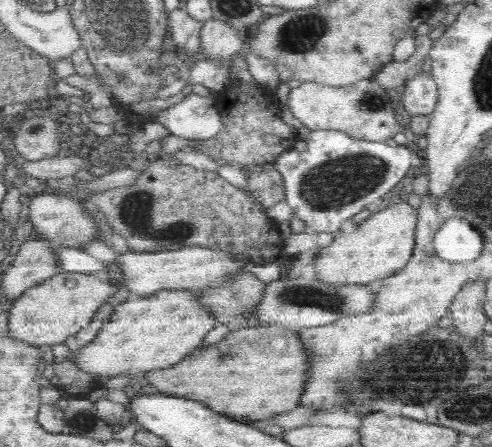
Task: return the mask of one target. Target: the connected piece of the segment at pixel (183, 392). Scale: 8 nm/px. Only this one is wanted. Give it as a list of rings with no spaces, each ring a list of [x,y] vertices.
[[[269,324],[268,326],[230,330],[219,343],[196,348],[179,363],[161,367],[161,369],[149,369],[138,375],[145,377],[149,384],[157,387],[157,391],[201,400],[223,416],[245,423],[253,423],[256,420],[265,420],[267,417],[283,414],[283,411],[296,409],[297,399],[301,395],[303,379],[305,379],[303,377],[305,359],[306,355],[294,332],[282,329],[279,325]]]

